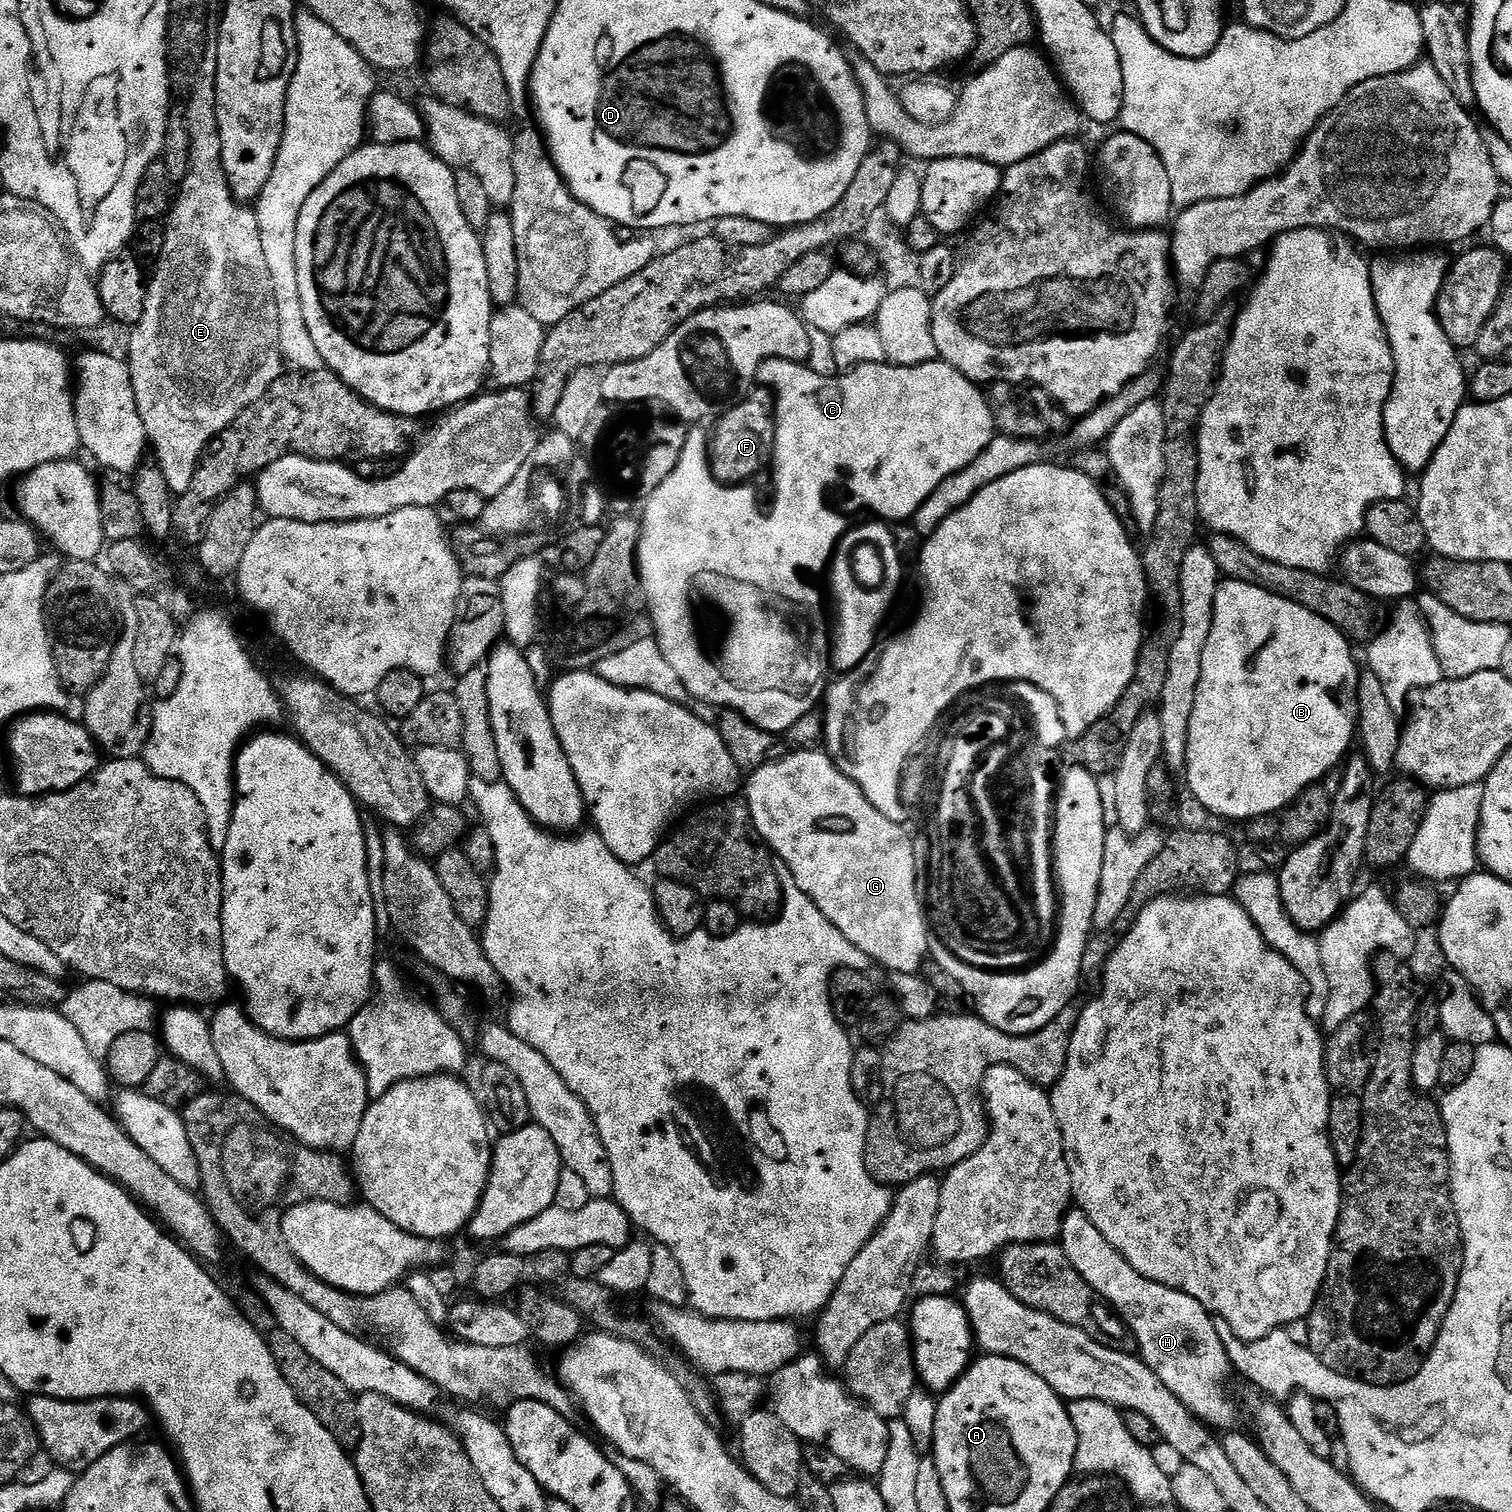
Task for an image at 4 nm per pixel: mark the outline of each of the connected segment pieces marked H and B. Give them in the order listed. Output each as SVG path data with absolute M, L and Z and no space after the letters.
M1079 1210L1069 1211L1064 1217L1064 1225L1058 1241L1064 1249L1066 1258L1074 1262L1074 1270L1098 1290L1098 1294L1106 1303L1112 1305L1117 1316L1124 1319L1124 1324L1136 1339L1138 1355L1154 1374L1196 1417L1203 1420L1213 1430L1228 1430L1236 1420L1236 1408L1224 1389L1228 1375L1234 1369L1228 1361L1226 1350L1222 1346L1222 1338L1218 1338L1218 1330L1214 1330L1212 1313L1199 1304L1190 1294L1182 1294L1178 1290L1170 1290L1158 1282L1150 1282L1102 1234L1098 1226L1086 1218Z
M1225 579L1220 583L1214 598L1214 618L1210 626L1210 638L1206 638L1206 650L1202 650L1202 678L1194 694L1194 714L1190 714L1190 734L1184 763L1188 788L1192 791L1193 798L1206 811L1213 812L1216 816L1225 816L1228 820L1244 820L1243 822L1251 822L1257 816L1280 814L1288 805L1299 800L1300 795L1308 787L1323 781L1323 776L1331 768L1341 767L1342 761L1349 755L1348 747L1357 739L1360 722L1358 682L1362 668L1361 665L1356 665L1351 647L1353 648L1353 645L1348 637L1339 628L1326 622L1326 618L1306 610L1306 606L1298 606L1298 602L1278 598L1278 594L1258 590L1258 586L1250 586L1246 582Z

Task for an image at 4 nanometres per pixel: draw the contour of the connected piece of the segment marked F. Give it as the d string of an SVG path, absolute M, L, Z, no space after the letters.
M756 386L741 399L739 404L729 408L715 421L716 432L710 436L710 463L712 466L712 477L718 482L718 486L724 487L724 492L752 492L752 504L755 509L768 511L774 506L775 491L769 490L771 477L769 468L772 465L774 446L778 444L776 437L776 393L767 386Z

